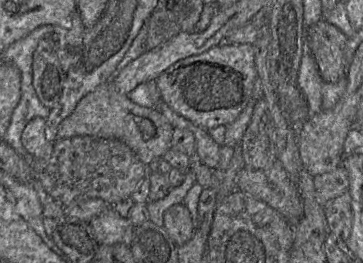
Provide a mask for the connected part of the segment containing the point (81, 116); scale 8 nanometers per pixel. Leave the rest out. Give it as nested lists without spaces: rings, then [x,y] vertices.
[[[113,80],[106,81],[87,93],[75,109],[58,126],[58,138],[79,135],[112,137],[128,145],[145,164],[162,157],[170,149],[174,127],[155,107],[145,107],[133,102],[125,93],[119,92]]]

